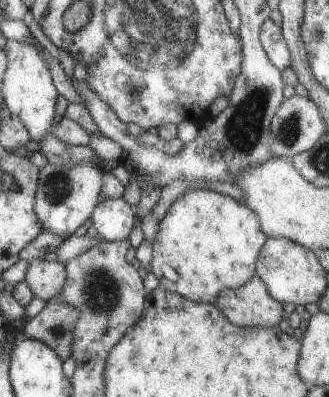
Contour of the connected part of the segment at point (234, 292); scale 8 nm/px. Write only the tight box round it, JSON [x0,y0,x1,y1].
[213,275,281,327]

